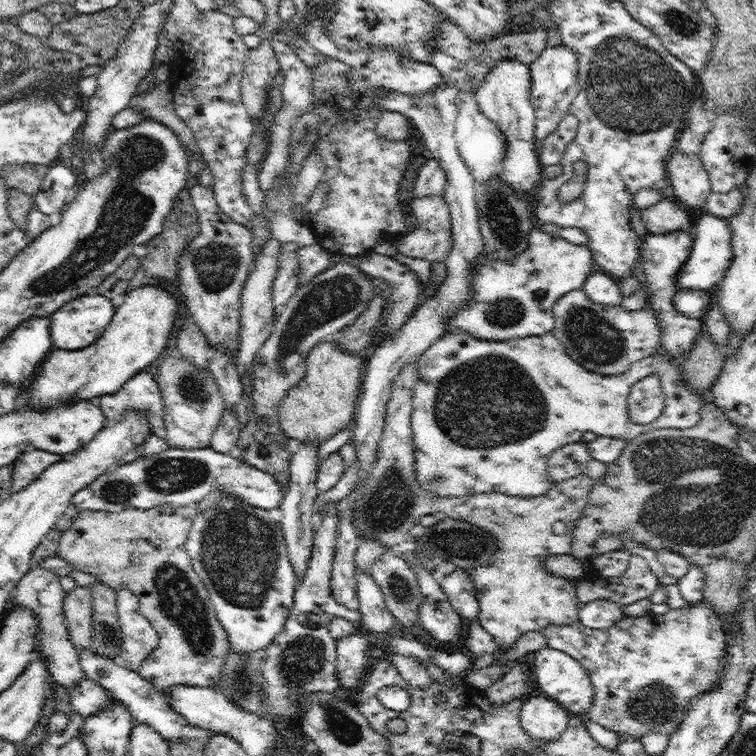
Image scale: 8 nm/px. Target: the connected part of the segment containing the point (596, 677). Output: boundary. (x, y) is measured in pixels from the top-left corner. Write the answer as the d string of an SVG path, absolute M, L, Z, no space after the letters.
M704 598L696 605L669 609L666 614L623 617L610 629L590 629L579 621L574 624L550 624L543 629L548 647L572 656L588 672L593 687L592 707L586 718L613 730L641 738L649 732L660 732L668 738L682 723L688 703L704 692L711 692L719 686L724 675L725 632L724 623L714 611L712 603Z

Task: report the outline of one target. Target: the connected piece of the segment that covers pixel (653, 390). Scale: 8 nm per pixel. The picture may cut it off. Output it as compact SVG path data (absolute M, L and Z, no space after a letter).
M646 376L630 390L627 407L632 423L648 425L654 423L665 406L665 391L661 378Z

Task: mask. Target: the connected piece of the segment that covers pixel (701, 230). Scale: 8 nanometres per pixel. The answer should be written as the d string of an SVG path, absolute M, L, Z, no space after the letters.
M704 214L698 220L697 226L693 229L693 245L690 257L680 268L679 275L675 278L677 290L706 290L713 291L725 278L727 269L732 263L732 230L728 222L722 217Z

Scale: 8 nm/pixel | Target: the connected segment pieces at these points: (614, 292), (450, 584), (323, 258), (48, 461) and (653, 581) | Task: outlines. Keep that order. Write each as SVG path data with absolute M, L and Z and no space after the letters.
M593 271L584 287L581 289L586 292L586 296L596 302L596 304L604 304L604 306L618 306L622 302L624 296L620 291L617 280L612 279L607 273Z
M462 568L440 578L442 590L448 596L448 600L455 612L464 620L474 620L480 613L478 598L474 592L472 578Z
M318 242L310 246L300 247L297 258L299 263L296 275L297 285L310 282L314 276L321 274L332 264L331 254L325 251Z
M30 444L30 446L28 445L28 448L26 448L26 450L24 449L20 458L18 458L18 460L16 459L16 462L12 464L11 490L13 492L24 490L24 488L26 488L28 484L32 484L48 466L52 466L52 464L61 462L66 458L68 458L67 455L54 454L38 449L32 444Z
M632 554L624 574L607 577L599 572L590 572L575 581L578 608L592 600L612 600L618 605L626 606L648 598L659 587L658 576L652 572L642 556Z

